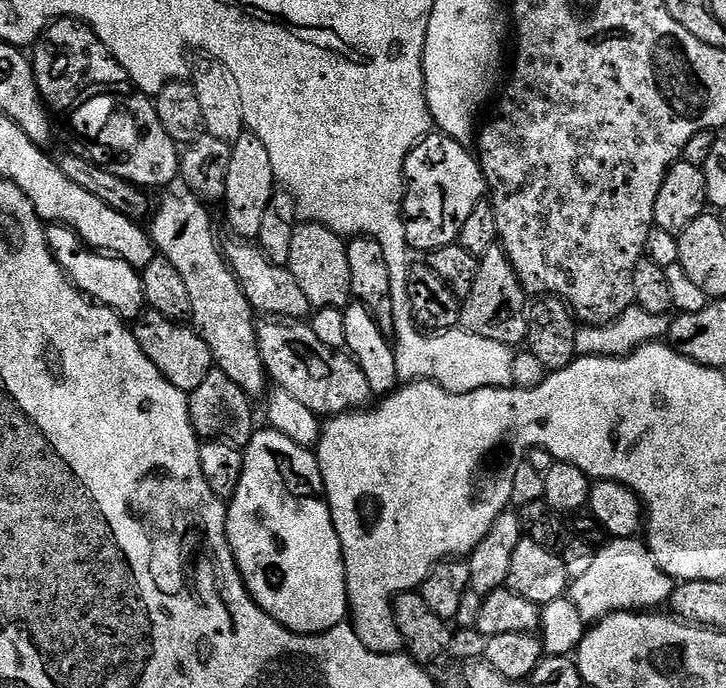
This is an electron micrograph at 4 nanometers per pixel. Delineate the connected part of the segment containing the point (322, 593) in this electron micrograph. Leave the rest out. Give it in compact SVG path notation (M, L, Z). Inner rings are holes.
M253 431L252 441L243 449L242 478L238 490L226 504L226 530L236 569L240 571L252 601L282 627L302 636L329 632L334 626L345 623L349 615L348 587L342 546L332 525L328 501L324 499L320 464L309 449L290 442L286 434L263 431Z

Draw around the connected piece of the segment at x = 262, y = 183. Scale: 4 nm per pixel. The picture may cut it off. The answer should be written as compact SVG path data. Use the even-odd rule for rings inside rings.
M245 130L231 145L230 174L226 174L226 194L223 203L228 204L228 224L232 227L231 235L245 242L252 242L260 235L266 206L270 206L273 195L277 191L276 175L272 173L270 154L266 146L262 146L262 138L258 138L253 132Z

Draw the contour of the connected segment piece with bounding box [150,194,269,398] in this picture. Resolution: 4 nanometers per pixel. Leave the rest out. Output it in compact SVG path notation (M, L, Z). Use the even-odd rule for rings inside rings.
M191 194L183 195L166 197L161 202L156 217L154 217L154 212L151 217L151 220L153 219L152 228L150 227L152 244L157 253L163 259L168 260L170 266L174 266L174 270L178 270L178 274L182 274L182 282L186 282L186 291L190 293L190 302L192 303L191 323L206 342L206 346L210 346L215 367L221 368L227 376L234 378L236 385L249 398L256 398L256 395L263 390L264 384L269 383L269 379L258 350L258 342L256 341L257 321L252 320L252 316L254 317L252 303L246 298L240 283L236 281L236 276L233 275L232 268L224 259L223 251L218 247L218 244L216 248L216 232L212 229L211 214L204 209L207 207L195 196Z

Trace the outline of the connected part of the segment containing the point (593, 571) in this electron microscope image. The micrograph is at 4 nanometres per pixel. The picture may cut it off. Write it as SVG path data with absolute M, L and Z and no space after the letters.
M643 539L607 541L599 545L594 554L594 563L588 567L584 577L571 581L566 597L581 614L585 625L606 618L611 612L631 612L633 610L656 610L659 604L667 605L672 599L674 581L671 576L654 562L647 543Z

